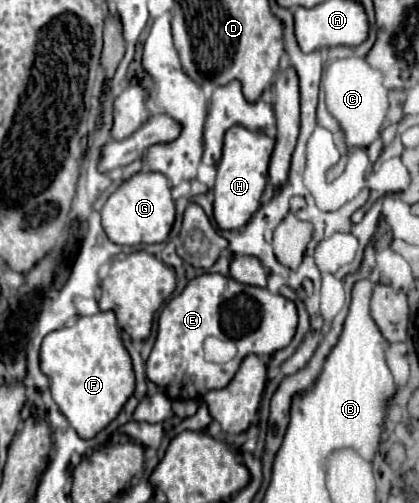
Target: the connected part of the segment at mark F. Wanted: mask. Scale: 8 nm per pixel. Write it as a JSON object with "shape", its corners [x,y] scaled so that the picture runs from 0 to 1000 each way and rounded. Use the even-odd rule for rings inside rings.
{"shape":[[[270,618],[189,630],[179,646],[117,662],[98,686],[98,734],[122,753],[131,801],[198,873],[222,873],[251,853],[322,777],[317,722],[284,670]]]}

